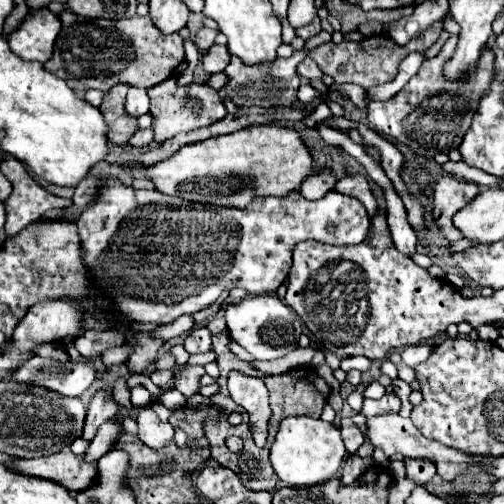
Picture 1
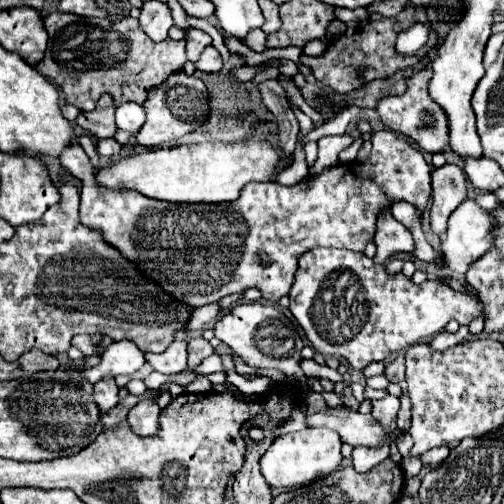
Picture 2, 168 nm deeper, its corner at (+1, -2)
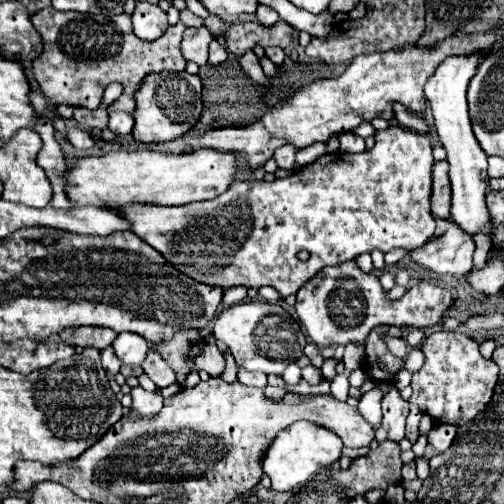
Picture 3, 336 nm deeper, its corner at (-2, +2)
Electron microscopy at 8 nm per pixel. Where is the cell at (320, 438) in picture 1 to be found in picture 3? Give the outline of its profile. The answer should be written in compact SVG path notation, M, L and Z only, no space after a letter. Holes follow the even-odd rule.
M295 422L275 436L273 444L267 450L263 470L271 478L271 486L275 490L287 492L307 484L321 468L329 468L333 462L337 462L341 450L343 450L341 438L335 432L319 428L313 422Z

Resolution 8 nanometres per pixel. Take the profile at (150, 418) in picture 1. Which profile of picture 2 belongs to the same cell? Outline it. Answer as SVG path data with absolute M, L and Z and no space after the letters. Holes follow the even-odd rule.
M140 400L128 412L128 422L132 430L140 436L154 436L158 432L160 408L154 400Z

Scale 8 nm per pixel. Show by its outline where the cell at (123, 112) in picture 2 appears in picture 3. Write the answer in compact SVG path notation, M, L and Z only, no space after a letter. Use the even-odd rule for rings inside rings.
M111 112L111 114L109 114L109 128L111 128L113 132L121 134L121 136L131 134L133 124L135 124L135 120L133 120L133 116L127 114L127 112Z

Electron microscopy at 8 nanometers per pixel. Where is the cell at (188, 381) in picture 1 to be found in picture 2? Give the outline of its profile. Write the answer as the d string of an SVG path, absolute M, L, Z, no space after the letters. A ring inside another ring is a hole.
M206 376L194 380L192 384L186 386L186 392L190 392L190 394L204 394L204 392L210 392L210 390L212 390L212 384L210 384L210 380Z

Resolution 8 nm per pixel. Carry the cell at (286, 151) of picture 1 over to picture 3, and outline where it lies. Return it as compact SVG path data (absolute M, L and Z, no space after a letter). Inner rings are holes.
M199 148L193 152L109 152L105 156L85 156L69 168L67 196L79 206L91 204L127 204L147 202L177 206L197 200L213 200L223 194L237 174L237 158L233 152Z

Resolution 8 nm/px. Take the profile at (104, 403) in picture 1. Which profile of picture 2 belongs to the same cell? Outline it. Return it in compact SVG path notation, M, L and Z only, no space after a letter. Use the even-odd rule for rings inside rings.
M102 378L98 380L98 384L94 384L94 400L100 406L102 414L118 404L118 386L114 378Z

